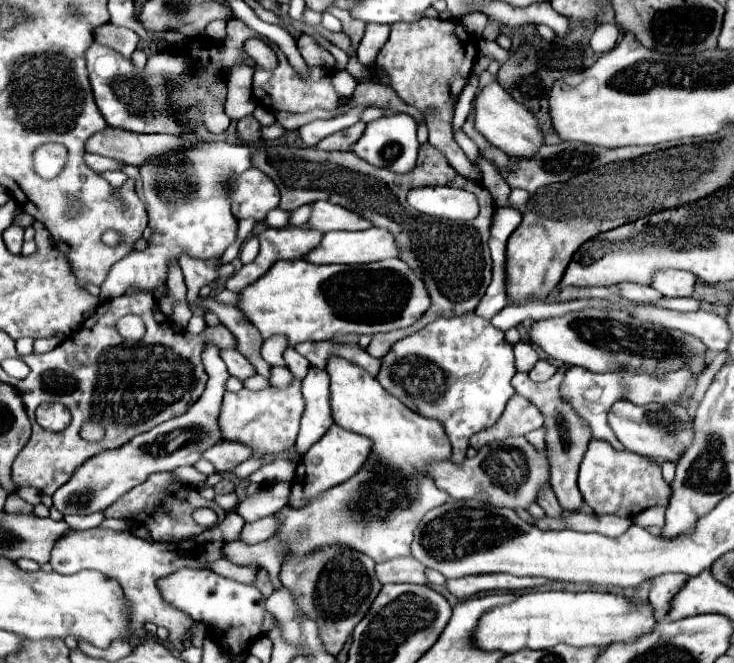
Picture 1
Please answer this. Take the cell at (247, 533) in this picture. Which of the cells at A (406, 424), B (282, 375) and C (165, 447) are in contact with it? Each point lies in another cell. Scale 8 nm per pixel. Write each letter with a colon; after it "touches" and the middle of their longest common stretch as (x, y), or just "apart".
A: touches (280, 523)
B: apart
C: apart

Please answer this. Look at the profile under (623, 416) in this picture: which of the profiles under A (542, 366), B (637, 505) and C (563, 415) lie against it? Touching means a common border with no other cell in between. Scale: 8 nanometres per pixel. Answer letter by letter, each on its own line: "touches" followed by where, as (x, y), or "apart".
A: apart
B: touches (636, 453)
C: apart

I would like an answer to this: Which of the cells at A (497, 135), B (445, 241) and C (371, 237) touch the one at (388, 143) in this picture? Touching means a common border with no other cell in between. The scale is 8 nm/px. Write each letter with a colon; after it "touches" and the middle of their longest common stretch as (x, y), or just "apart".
A: apart
B: touches (384, 167)
C: apart

